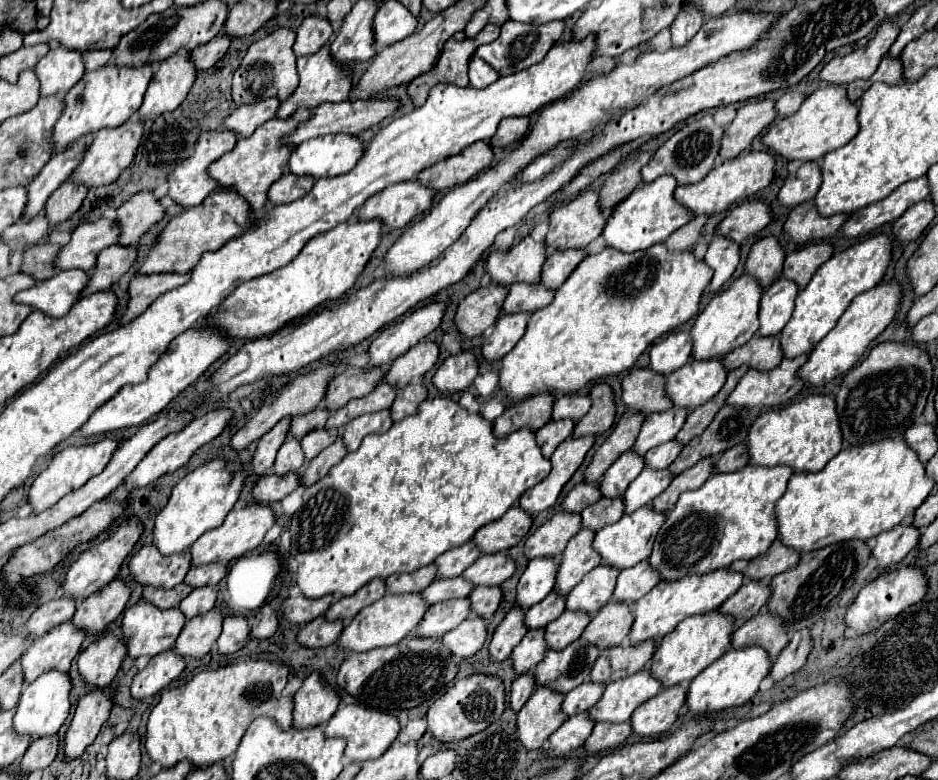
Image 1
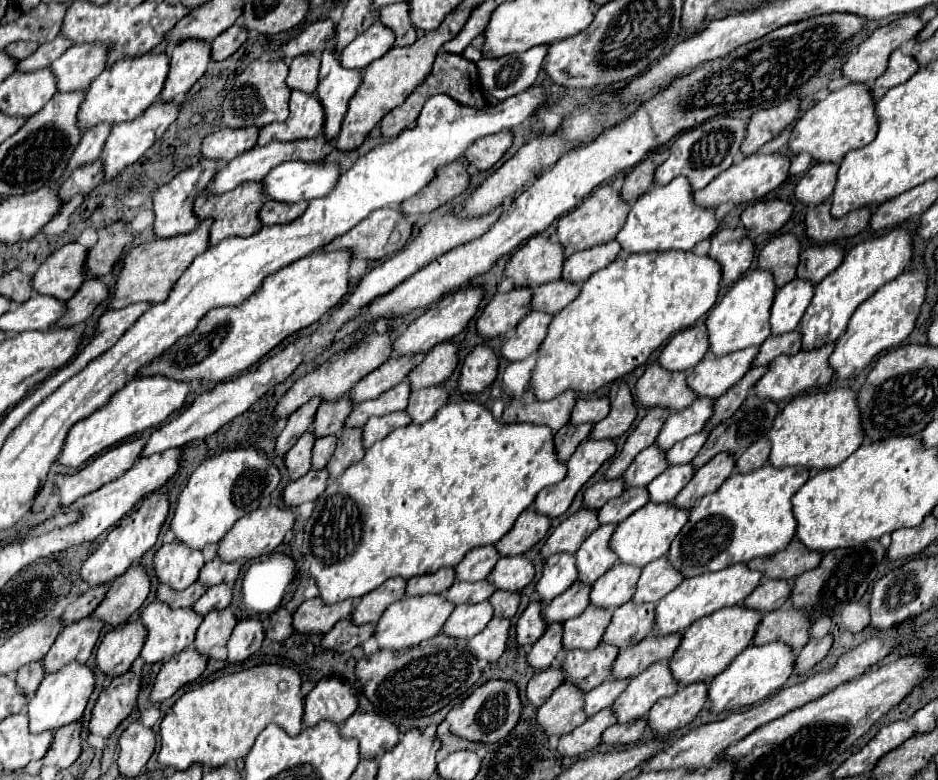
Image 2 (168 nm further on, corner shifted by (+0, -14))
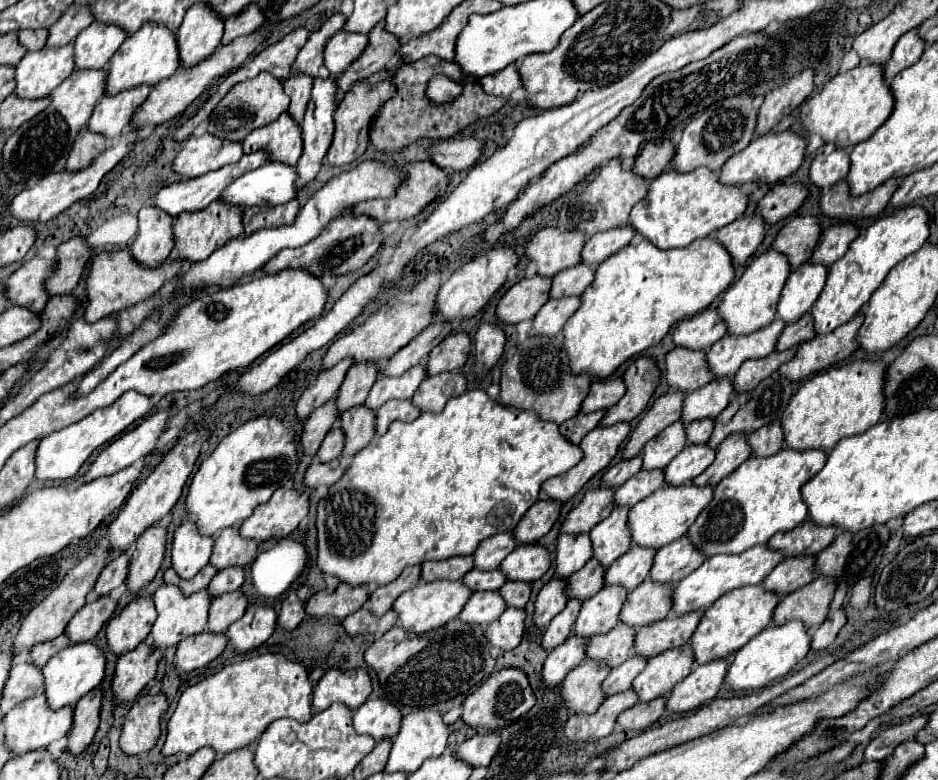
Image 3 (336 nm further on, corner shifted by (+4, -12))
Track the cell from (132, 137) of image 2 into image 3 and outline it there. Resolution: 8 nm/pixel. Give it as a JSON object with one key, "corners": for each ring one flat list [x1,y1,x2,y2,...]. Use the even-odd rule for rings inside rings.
{"corners":[[260,31,250,33,250,35,246,35,246,37,238,37,238,41,232,41,230,45,218,49,210,59,204,59,204,61,198,63,194,69,180,69,180,71,176,71,172,77,168,77,166,81,160,81,160,83,150,91,148,99,146,99,146,101,136,109,136,113,132,115,132,119,130,119,130,129,134,129,134,131,144,131,144,129,148,129,148,127,152,127,152,125,162,125,162,123,174,119,176,115,180,115,200,93,204,93,206,89,210,89,210,87,214,87,214,85,218,85,220,79,222,79,228,71,240,67,240,65,244,63,244,59,264,41,264,37,266,37,266,33,260,33]]}

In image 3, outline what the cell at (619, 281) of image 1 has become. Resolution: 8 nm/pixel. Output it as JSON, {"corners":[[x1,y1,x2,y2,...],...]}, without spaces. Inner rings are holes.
{"corners":[[704,237,684,249,662,251,642,239,638,245,626,245,598,265,592,285,580,295,578,311,564,325,564,353,574,375,586,373,590,379,610,377,624,361,656,345,668,329,712,305,712,301,734,281,734,267,726,249,714,239]]}

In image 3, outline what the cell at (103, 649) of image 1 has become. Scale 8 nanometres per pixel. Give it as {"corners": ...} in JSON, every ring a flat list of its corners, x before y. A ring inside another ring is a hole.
{"corners":[[138,597,130,601,106,625,108,649,114,655,124,655,136,649,142,641,146,641,154,621,156,621,156,609,152,597]]}

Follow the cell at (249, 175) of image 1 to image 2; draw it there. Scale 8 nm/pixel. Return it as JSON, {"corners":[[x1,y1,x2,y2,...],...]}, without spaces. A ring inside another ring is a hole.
{"corners":[[244,183,242,187,236,187,230,193,222,195,204,195,194,199,194,215,200,219,212,219,210,227,210,245,218,245,222,239,230,235,250,237,256,231,260,231,262,223,258,219,258,209,262,207,262,183]]}

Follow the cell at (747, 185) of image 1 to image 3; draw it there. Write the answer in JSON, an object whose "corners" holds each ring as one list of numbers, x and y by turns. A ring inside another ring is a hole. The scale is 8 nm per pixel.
{"corners":[[792,131,782,133,766,133,750,143,750,149,738,153,738,157,730,157,726,165,720,169,718,181,722,185,744,185,744,183,778,183,792,175,804,161,806,139]]}

